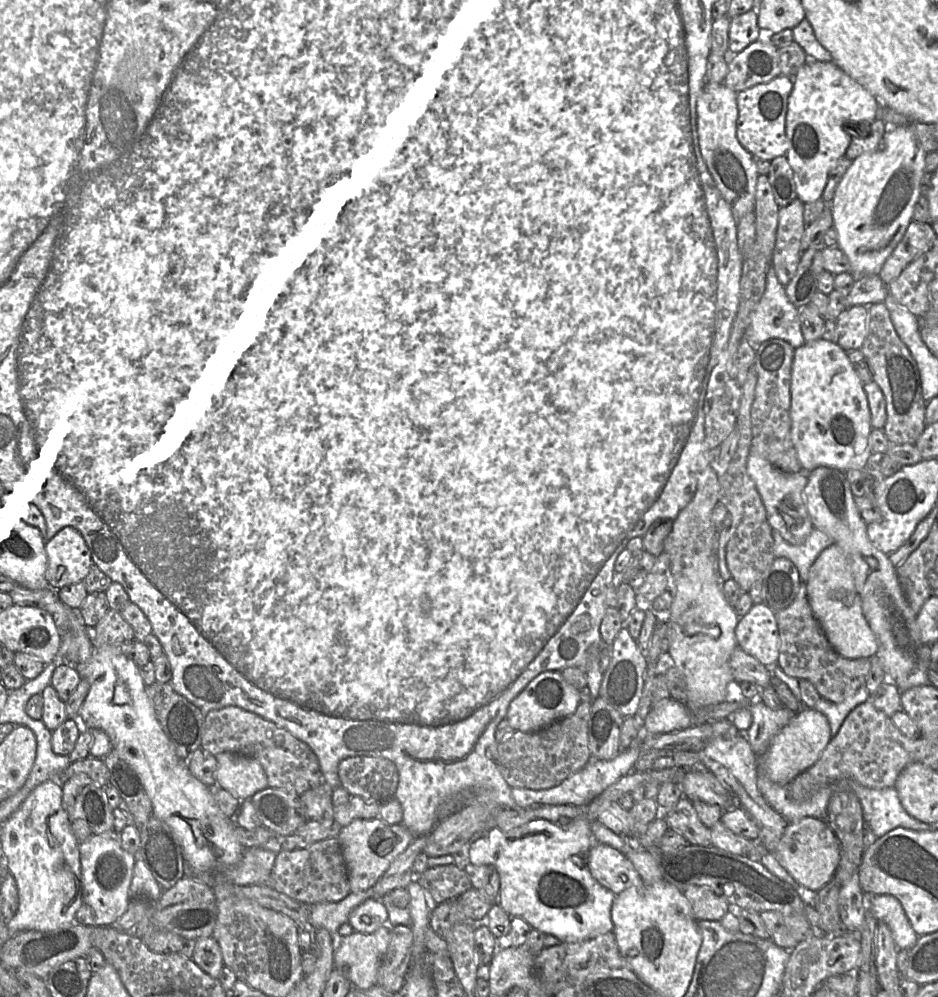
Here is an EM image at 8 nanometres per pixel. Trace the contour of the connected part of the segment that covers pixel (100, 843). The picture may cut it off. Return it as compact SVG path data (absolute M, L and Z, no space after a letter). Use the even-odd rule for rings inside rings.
M113 831L111 835L93 834L87 840L79 842L81 874L82 874L82 902L76 912L75 921L88 926L111 926L125 913L130 903L130 885L133 878L135 856L122 848L118 840L119 833Z

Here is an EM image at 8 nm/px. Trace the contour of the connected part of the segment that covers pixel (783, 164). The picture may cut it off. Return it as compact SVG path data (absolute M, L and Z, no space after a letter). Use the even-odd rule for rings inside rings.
M780 156L770 161L767 177L772 187L775 201L780 208L797 199L793 171L786 156Z

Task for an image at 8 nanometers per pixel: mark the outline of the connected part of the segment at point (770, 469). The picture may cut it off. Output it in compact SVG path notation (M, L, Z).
M753 452L748 455L747 472L761 496L767 520L772 529L777 531L791 545L803 544L814 528L804 502L807 473L804 471L800 473L782 472Z

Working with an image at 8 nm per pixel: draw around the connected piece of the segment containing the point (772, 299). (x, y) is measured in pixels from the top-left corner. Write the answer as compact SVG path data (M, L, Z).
M772 267L767 272L764 294L751 314L745 336L745 340L752 345L760 345L769 339L787 341L795 349L806 343L801 331L799 308L787 297L785 287L779 282Z

